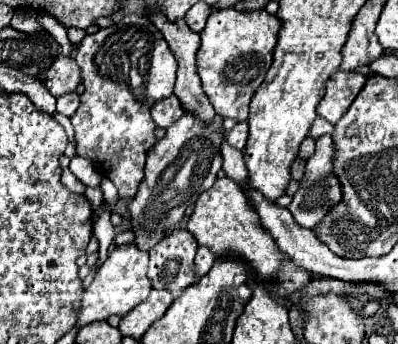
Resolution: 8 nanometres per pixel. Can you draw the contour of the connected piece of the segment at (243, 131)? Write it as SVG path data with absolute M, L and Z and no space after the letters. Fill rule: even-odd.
M240 121L234 125L234 129L226 135L226 141L236 147L236 149L244 149L246 145L246 137L248 137L248 123L246 121Z

